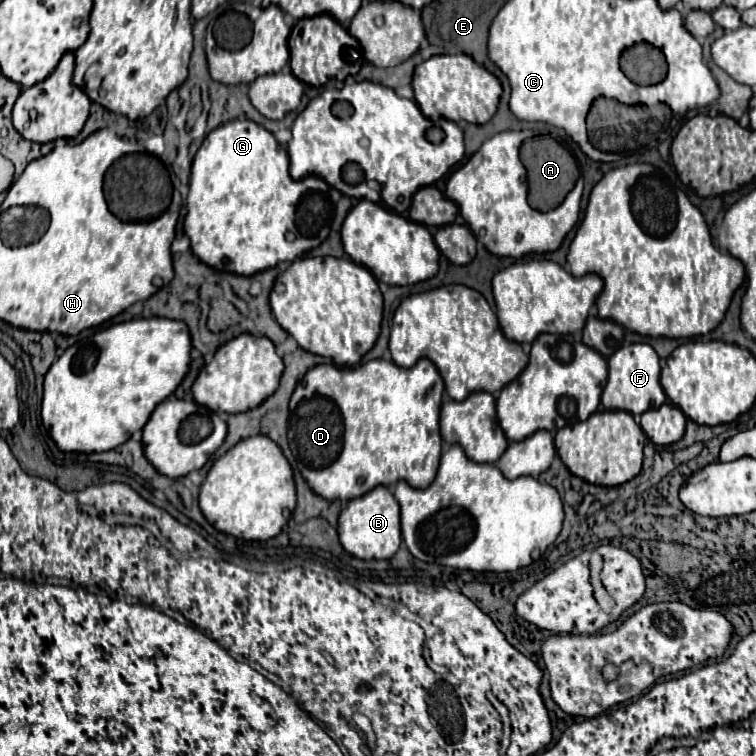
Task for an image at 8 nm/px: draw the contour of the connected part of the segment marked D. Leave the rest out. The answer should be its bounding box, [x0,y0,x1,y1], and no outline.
[290,359,444,501]

